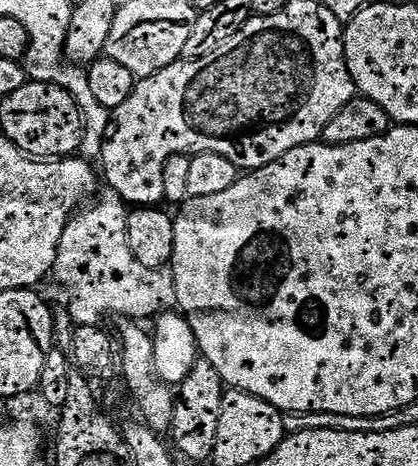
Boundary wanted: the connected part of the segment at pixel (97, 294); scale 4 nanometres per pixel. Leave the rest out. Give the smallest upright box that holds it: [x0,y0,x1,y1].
[52,185,178,327]

